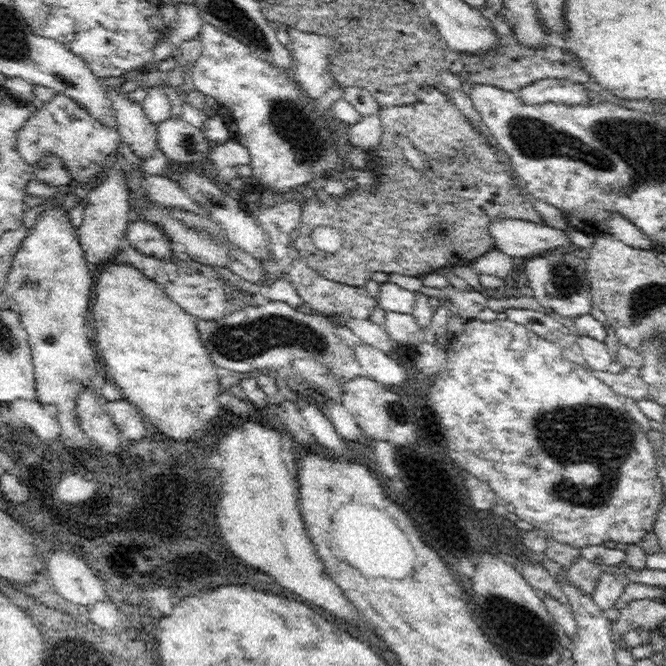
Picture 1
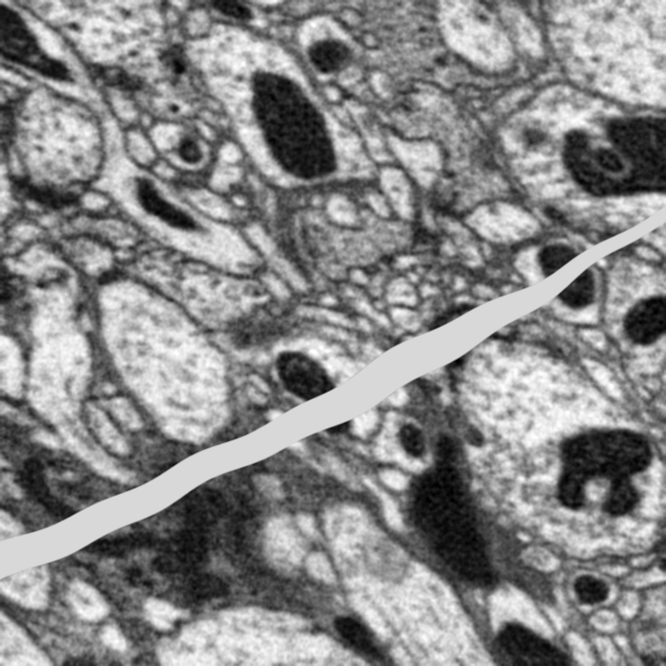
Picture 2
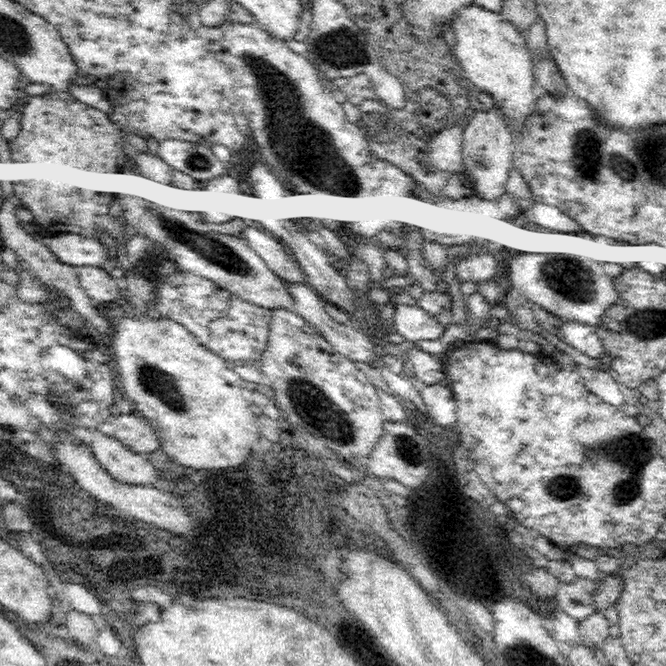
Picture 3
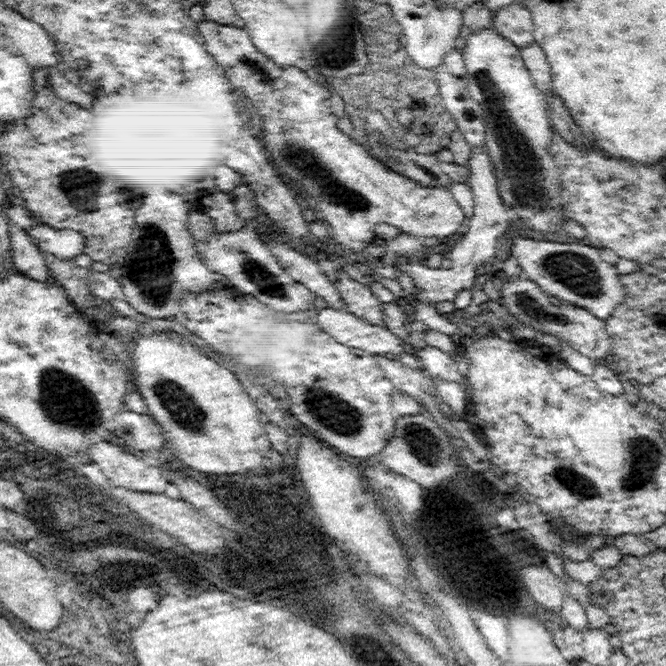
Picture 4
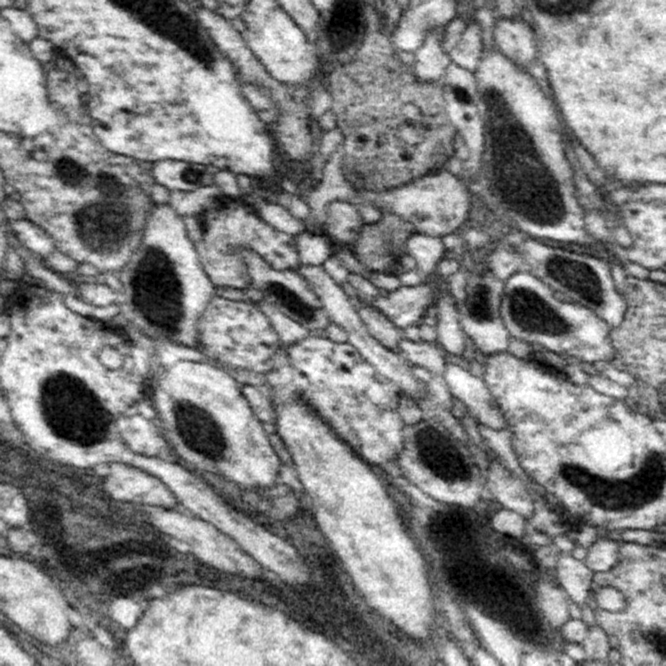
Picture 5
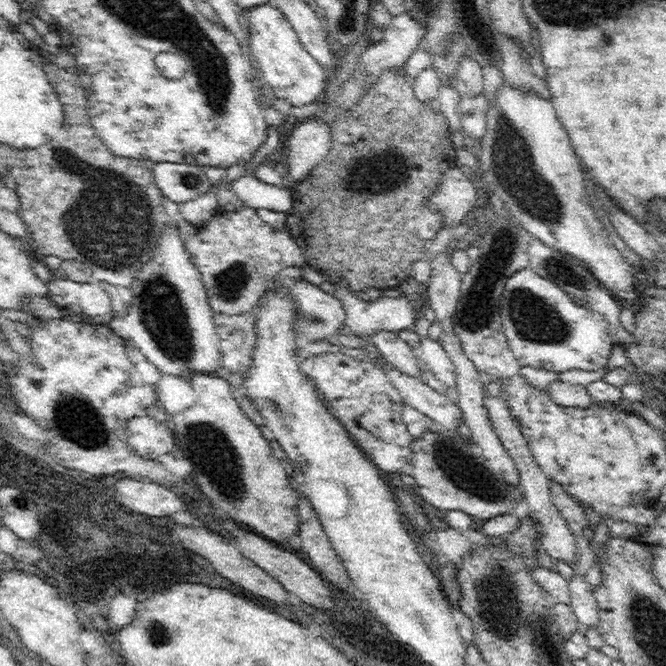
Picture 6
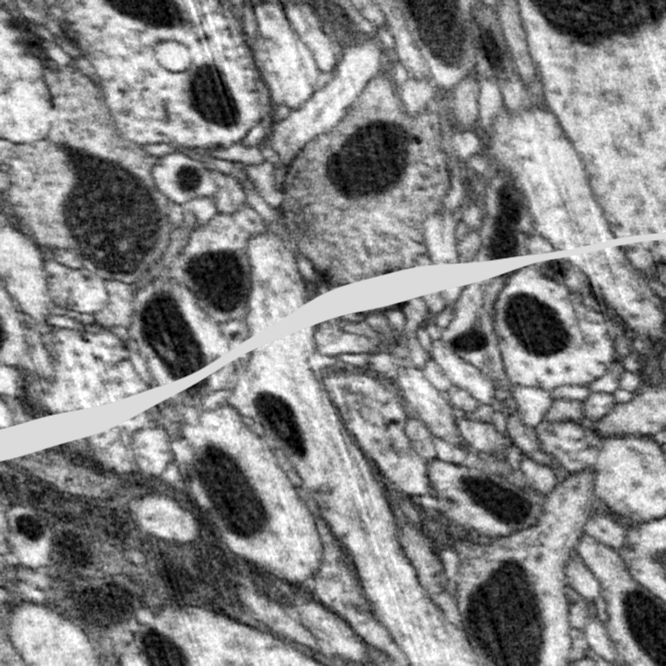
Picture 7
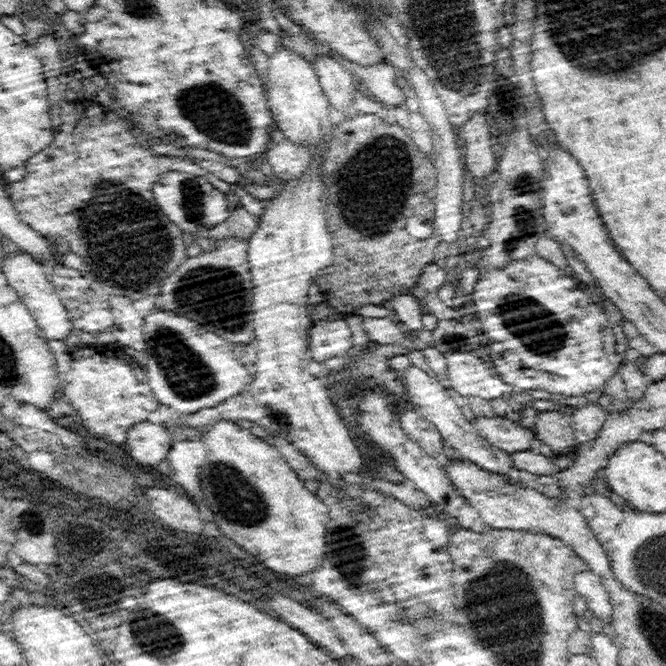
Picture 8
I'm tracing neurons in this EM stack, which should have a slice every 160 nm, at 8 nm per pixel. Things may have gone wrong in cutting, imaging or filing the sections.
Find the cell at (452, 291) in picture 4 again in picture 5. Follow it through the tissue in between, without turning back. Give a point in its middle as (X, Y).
(407, 306)

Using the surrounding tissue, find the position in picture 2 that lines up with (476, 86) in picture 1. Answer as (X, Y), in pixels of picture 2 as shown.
(472, 78)

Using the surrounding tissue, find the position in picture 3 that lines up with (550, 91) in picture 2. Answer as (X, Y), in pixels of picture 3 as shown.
(556, 91)

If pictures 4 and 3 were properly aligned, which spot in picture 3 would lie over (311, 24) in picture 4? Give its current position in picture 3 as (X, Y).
(312, 17)

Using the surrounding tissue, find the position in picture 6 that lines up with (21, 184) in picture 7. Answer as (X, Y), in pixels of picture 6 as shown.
(24, 194)

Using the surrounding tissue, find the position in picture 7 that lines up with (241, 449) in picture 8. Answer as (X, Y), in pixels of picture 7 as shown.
(243, 454)

